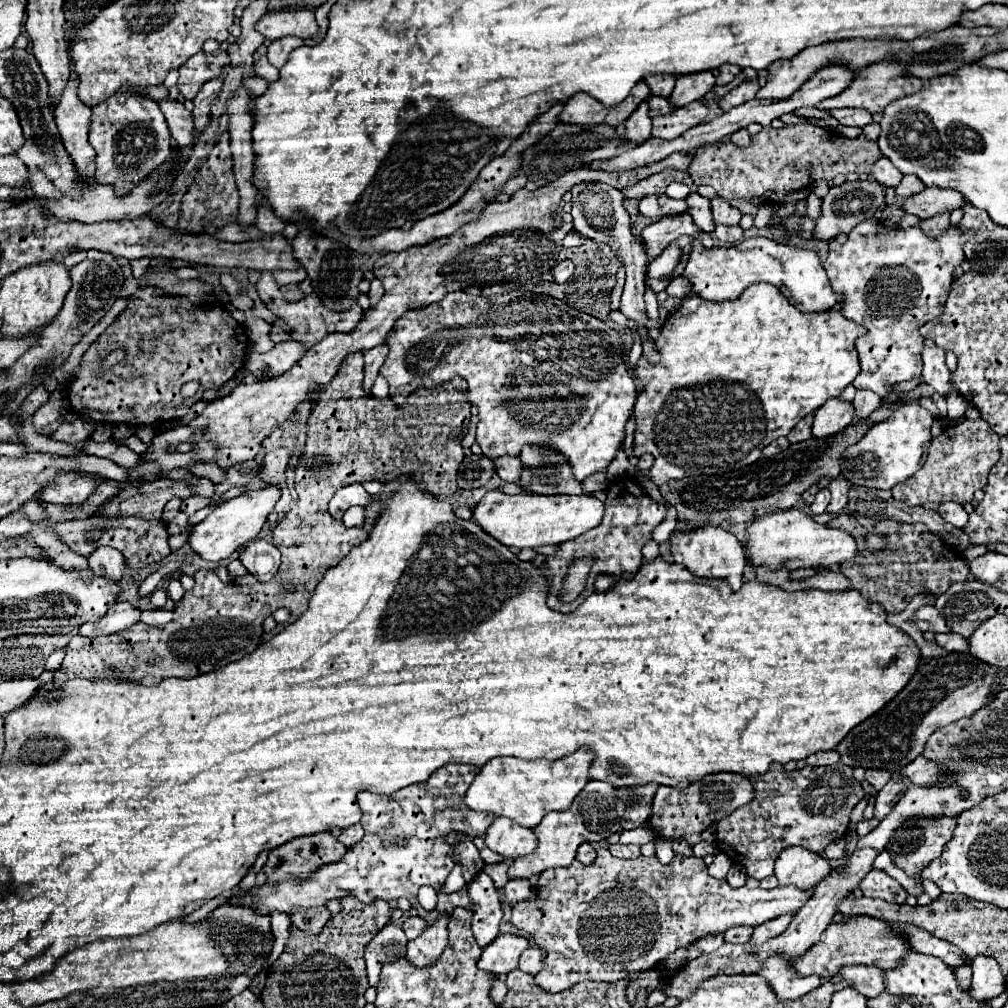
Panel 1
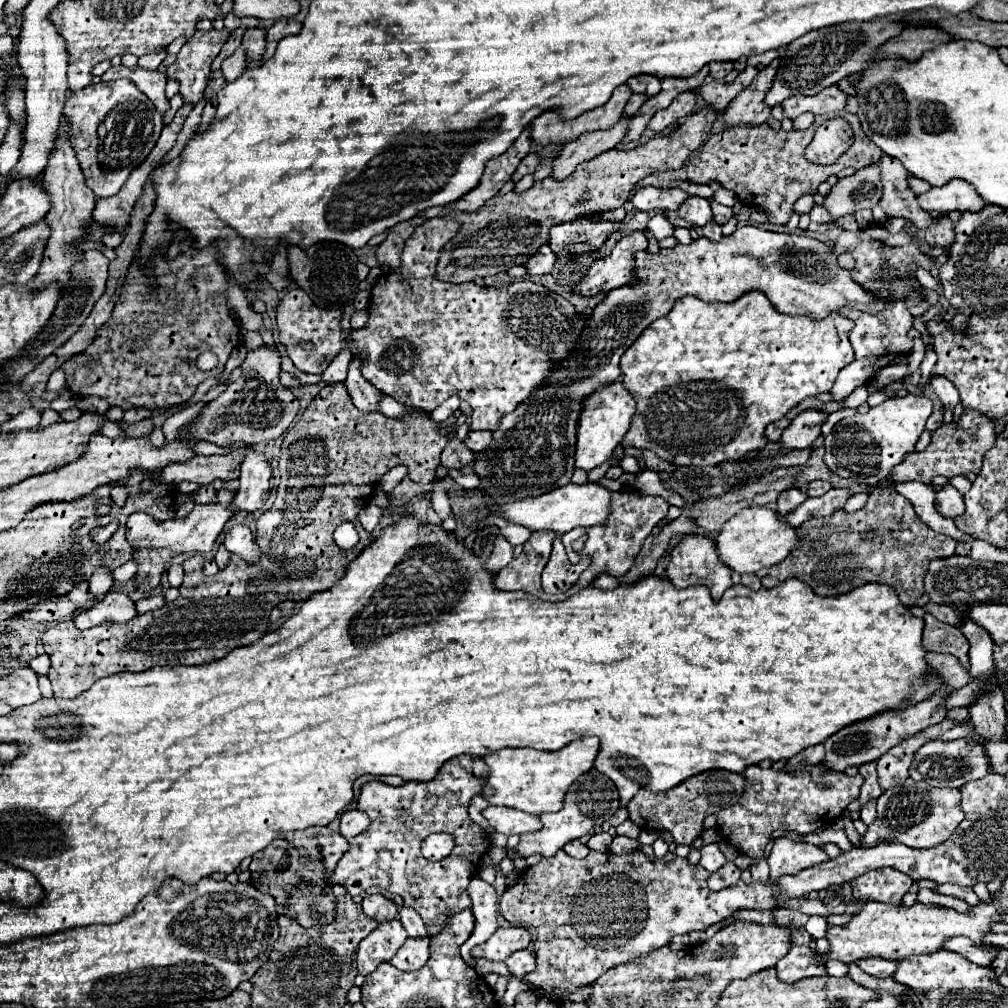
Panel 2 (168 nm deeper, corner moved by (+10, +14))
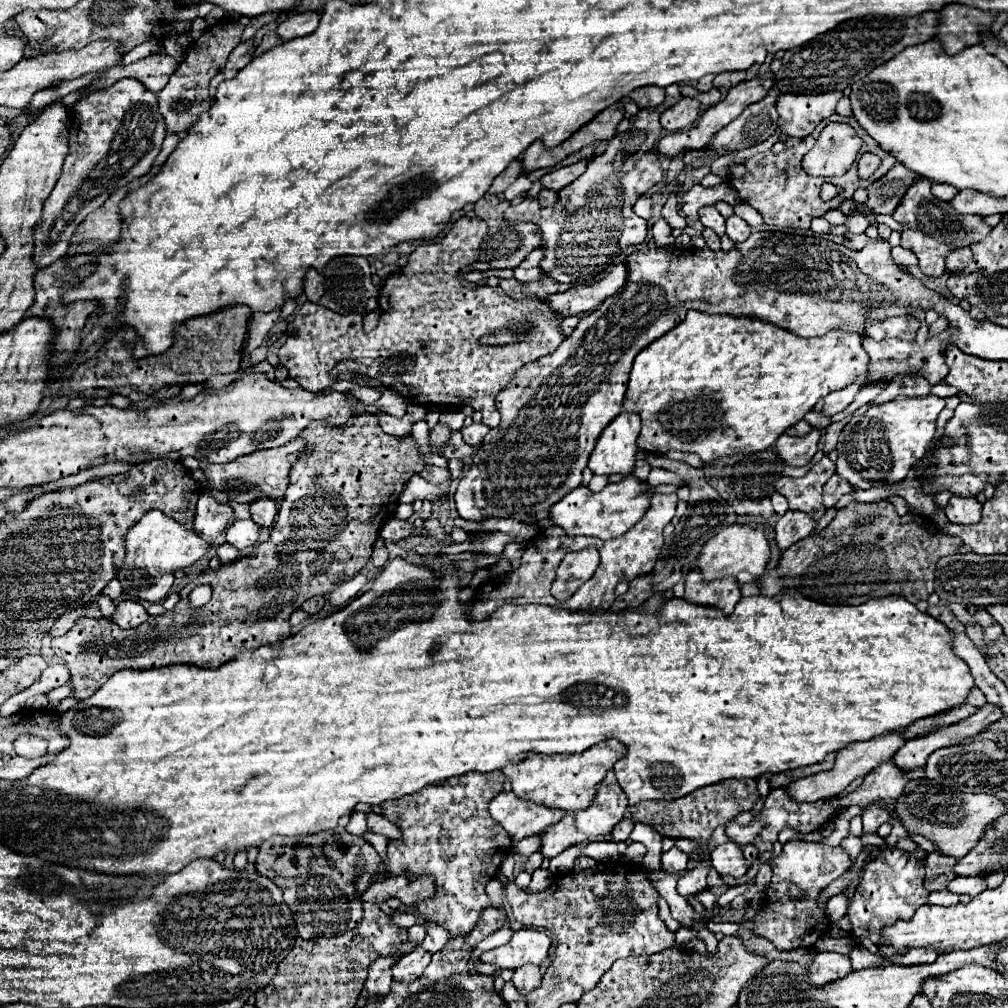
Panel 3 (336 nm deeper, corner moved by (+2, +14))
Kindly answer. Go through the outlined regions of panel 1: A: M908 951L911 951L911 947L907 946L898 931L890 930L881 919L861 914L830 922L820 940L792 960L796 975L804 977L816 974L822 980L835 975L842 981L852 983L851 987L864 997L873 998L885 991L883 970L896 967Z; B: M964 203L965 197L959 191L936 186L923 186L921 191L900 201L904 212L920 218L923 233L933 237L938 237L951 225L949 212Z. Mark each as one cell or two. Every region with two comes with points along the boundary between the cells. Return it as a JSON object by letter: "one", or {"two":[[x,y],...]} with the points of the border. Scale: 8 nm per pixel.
{"A":{"two":[[882,970],[877,966],[866,964],[844,965],[835,975]]},"B":{"two":[[948,212],[937,212],[927,218],[920,219]]}}

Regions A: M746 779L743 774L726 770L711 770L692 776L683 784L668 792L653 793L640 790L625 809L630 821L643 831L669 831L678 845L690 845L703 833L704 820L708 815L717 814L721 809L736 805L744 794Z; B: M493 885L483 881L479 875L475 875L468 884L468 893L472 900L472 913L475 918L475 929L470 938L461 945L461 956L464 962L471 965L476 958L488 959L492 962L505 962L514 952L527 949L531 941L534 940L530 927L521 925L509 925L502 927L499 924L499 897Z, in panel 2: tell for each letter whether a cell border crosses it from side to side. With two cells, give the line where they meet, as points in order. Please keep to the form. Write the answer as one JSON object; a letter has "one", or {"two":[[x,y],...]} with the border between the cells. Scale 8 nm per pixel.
{"A":"one","B":{"two":[[501,926],[485,941],[477,944],[470,951],[470,954],[475,958]]}}

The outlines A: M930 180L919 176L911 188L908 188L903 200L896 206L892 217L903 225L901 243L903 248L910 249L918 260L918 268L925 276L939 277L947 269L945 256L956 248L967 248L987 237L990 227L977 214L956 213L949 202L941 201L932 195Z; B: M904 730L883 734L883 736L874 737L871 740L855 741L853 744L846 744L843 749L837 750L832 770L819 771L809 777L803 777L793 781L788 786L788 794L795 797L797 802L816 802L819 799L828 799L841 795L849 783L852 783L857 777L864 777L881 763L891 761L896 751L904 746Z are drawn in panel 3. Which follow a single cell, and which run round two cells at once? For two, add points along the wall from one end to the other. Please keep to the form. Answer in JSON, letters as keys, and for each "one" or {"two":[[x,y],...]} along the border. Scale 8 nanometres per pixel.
{"A":"one","B":"one"}

